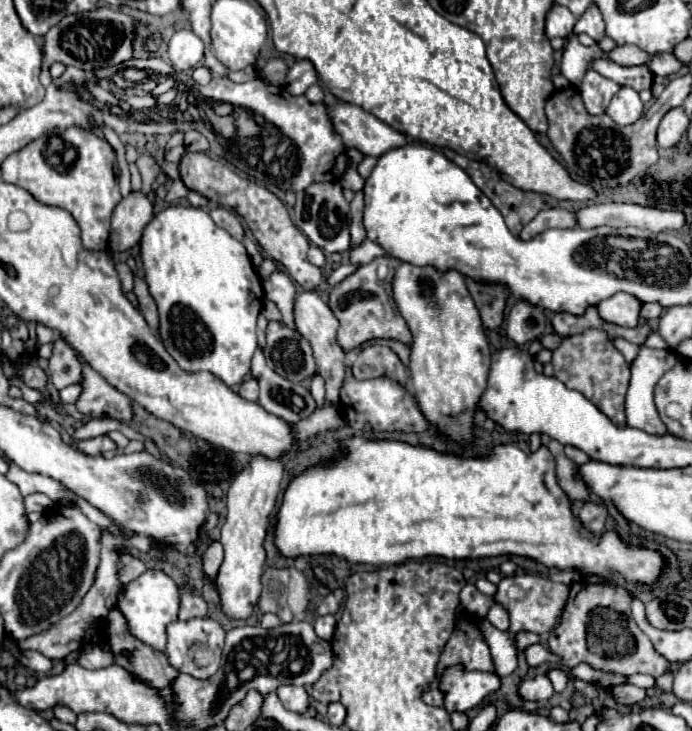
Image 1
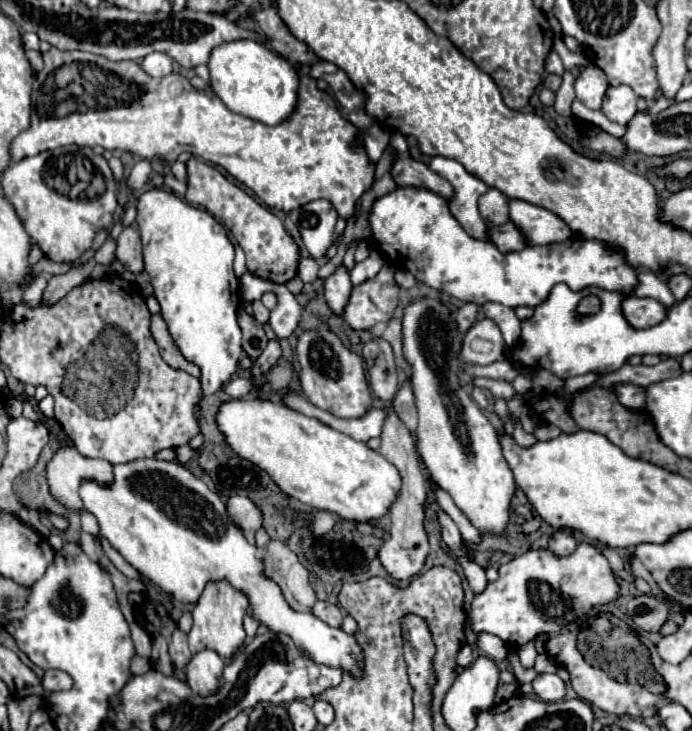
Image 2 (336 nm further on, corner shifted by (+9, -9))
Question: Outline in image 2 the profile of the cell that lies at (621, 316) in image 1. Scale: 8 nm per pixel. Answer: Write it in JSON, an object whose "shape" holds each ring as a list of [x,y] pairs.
{"shape":[[[628,295],[622,301],[622,313],[624,313],[626,321],[630,323],[630,327],[646,329],[646,327],[652,327],[664,319],[666,307],[662,307],[654,299],[640,299],[636,295]]]}

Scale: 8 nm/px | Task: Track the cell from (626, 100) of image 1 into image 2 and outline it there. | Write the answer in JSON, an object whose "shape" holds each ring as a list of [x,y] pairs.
{"shape":[[[618,85],[610,87],[604,103],[602,103],[602,113],[620,125],[626,125],[634,115],[636,115],[636,95],[628,85]]]}

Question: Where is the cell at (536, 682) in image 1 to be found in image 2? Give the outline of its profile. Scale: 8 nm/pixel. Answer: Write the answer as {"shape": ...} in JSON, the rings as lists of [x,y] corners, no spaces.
{"shape":[[[538,675],[532,681],[532,689],[542,701],[560,701],[566,695],[566,685],[558,675]]]}

